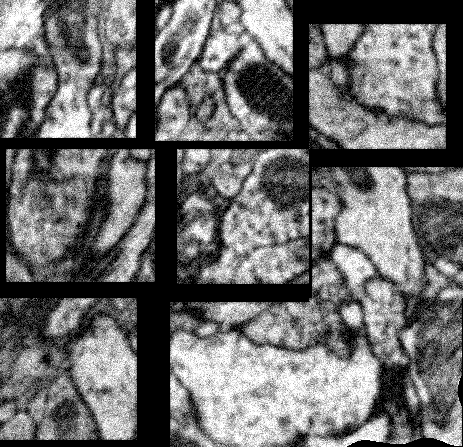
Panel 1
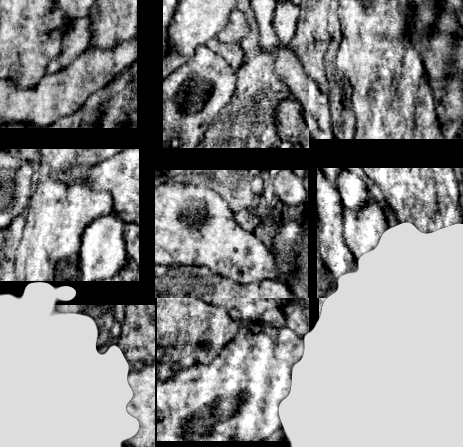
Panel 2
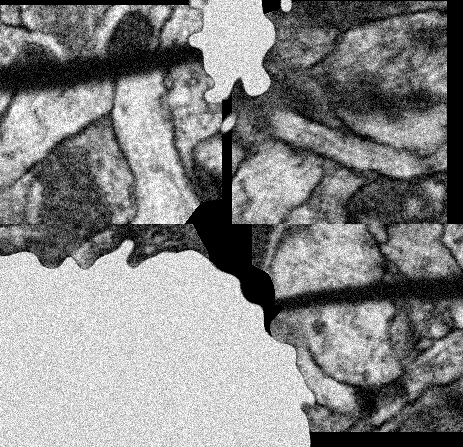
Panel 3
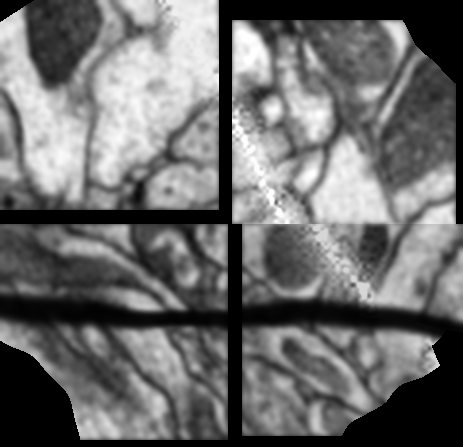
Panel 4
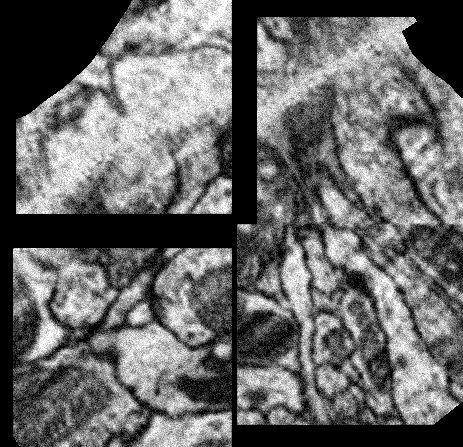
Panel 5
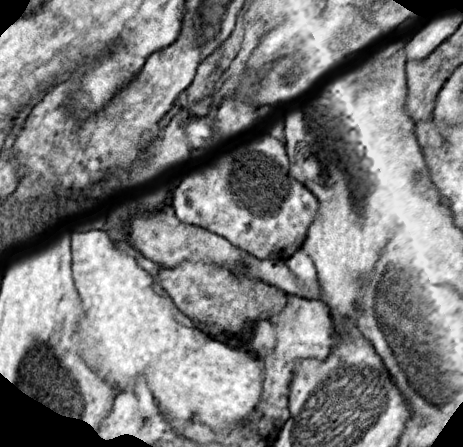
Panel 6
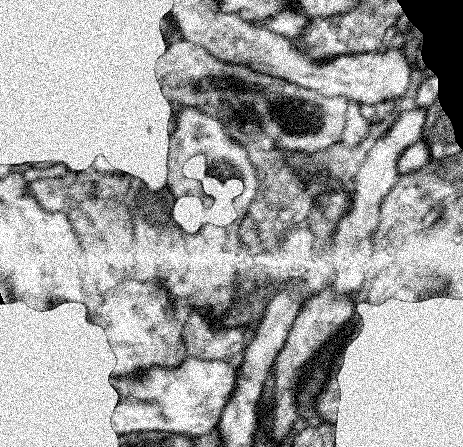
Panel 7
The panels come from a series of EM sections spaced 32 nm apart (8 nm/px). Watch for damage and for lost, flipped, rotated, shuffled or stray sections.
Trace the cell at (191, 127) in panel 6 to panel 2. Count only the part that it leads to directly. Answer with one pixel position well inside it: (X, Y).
(353, 193)

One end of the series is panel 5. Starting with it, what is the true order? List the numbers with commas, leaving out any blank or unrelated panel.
5, 6, 4, 1, 3, 7, 2

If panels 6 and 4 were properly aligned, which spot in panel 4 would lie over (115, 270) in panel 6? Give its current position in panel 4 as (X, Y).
(130, 150)

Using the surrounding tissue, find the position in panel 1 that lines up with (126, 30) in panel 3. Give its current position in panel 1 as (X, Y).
(251, 89)

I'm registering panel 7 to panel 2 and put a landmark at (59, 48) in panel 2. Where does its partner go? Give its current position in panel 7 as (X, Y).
(264, 12)

